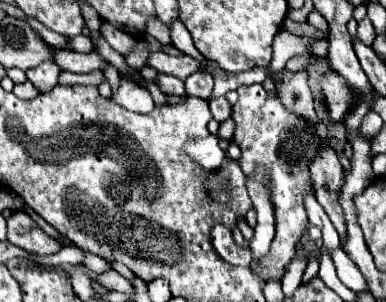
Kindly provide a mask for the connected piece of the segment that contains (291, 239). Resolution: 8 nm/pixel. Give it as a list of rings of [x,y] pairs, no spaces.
[[[252,84],[252,86],[240,86],[238,90],[238,102],[234,104],[232,110],[232,120],[236,122],[234,130],[234,142],[242,150],[240,168],[244,174],[252,174],[258,166],[262,166],[270,174],[272,182],[272,204],[276,212],[276,236],[270,246],[270,254],[258,262],[258,266],[250,266],[264,282],[268,278],[282,280],[286,266],[292,262],[296,254],[296,242],[300,240],[302,232],[308,228],[308,216],[304,210],[304,196],[314,192],[312,190],[312,180],[310,180],[310,160],[318,154],[322,146],[328,146],[326,140],[326,126],[318,122],[312,126],[304,118],[288,112],[276,92],[266,92],[262,84]]]

